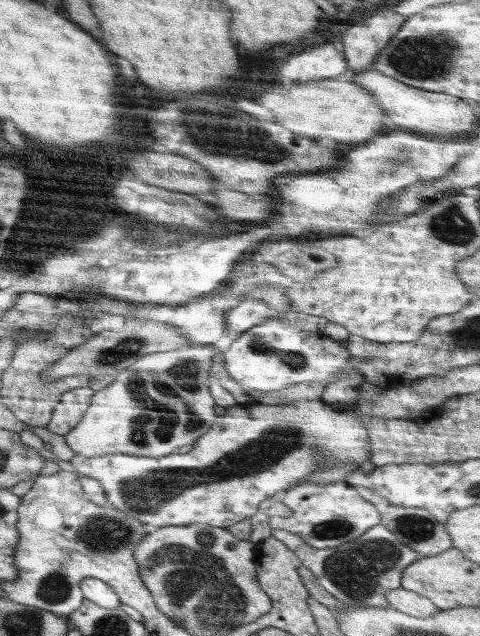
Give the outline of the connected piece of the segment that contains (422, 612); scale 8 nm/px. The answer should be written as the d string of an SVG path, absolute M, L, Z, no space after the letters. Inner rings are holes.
M401 586L386 591L385 597L393 608L413 617L429 617L441 611L428 597Z

